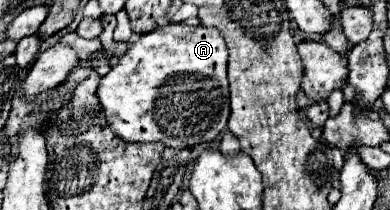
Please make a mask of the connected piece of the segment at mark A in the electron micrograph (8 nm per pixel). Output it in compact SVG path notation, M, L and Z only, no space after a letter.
M166 24L148 34L134 38L118 64L102 76L96 96L100 108L112 132L126 142L164 142L172 148L192 148L202 142L212 142L224 128L230 116L228 100L228 78L226 78L226 42L216 28L206 26L186 26L186 24Z

